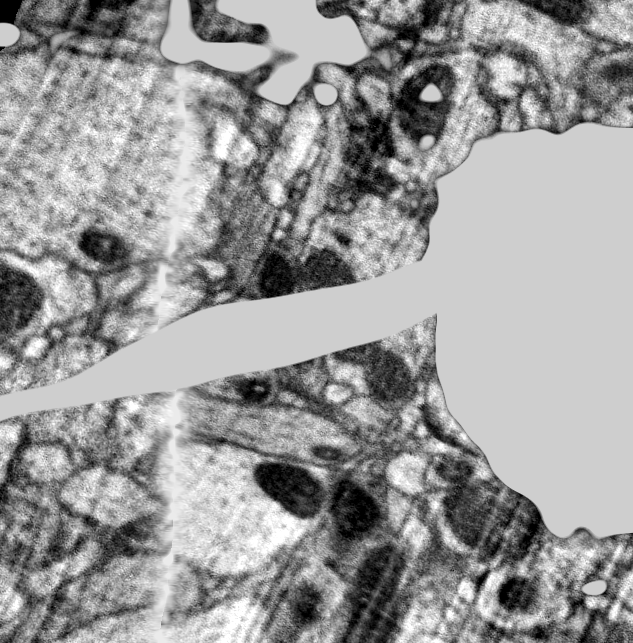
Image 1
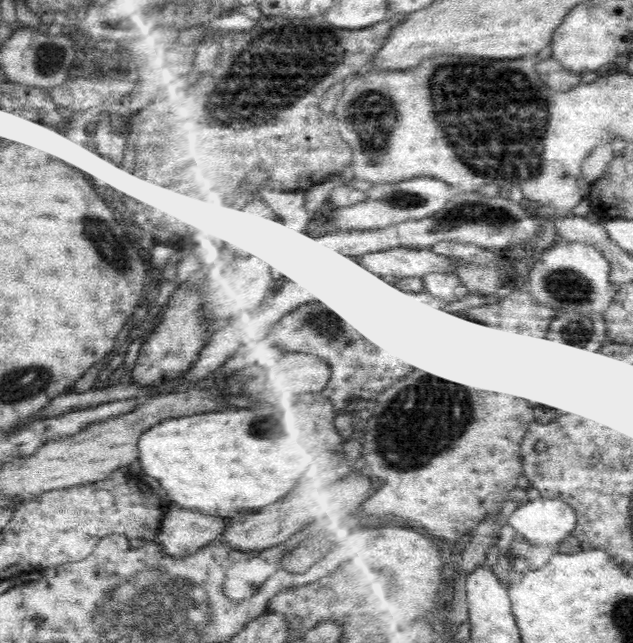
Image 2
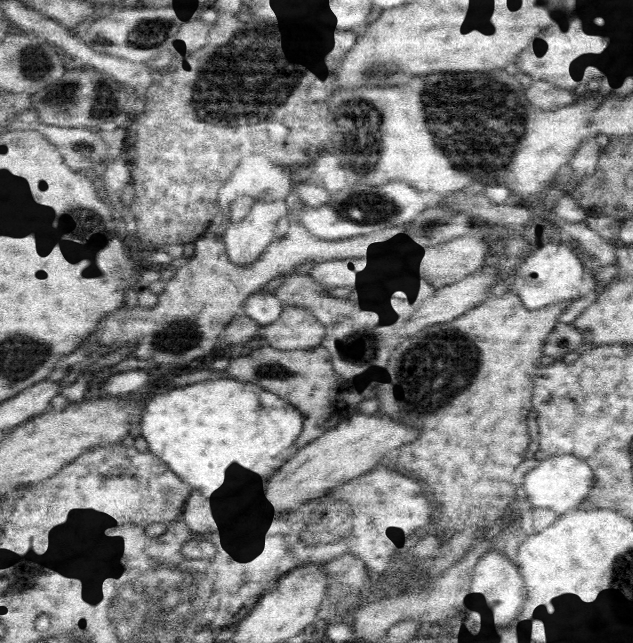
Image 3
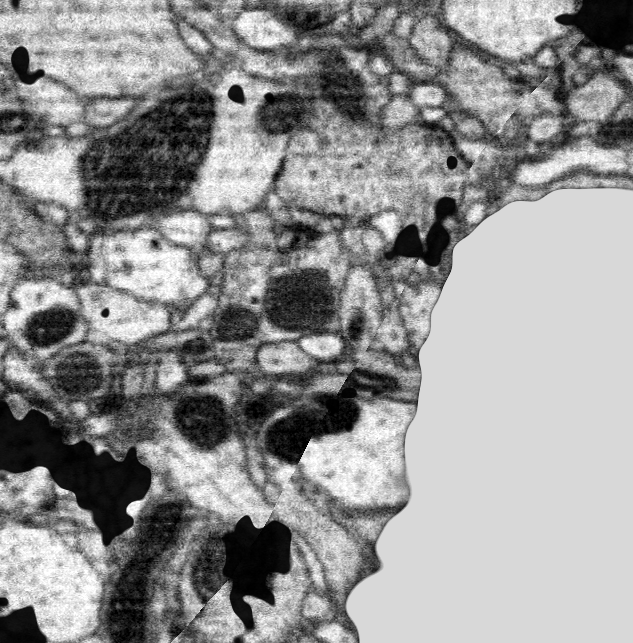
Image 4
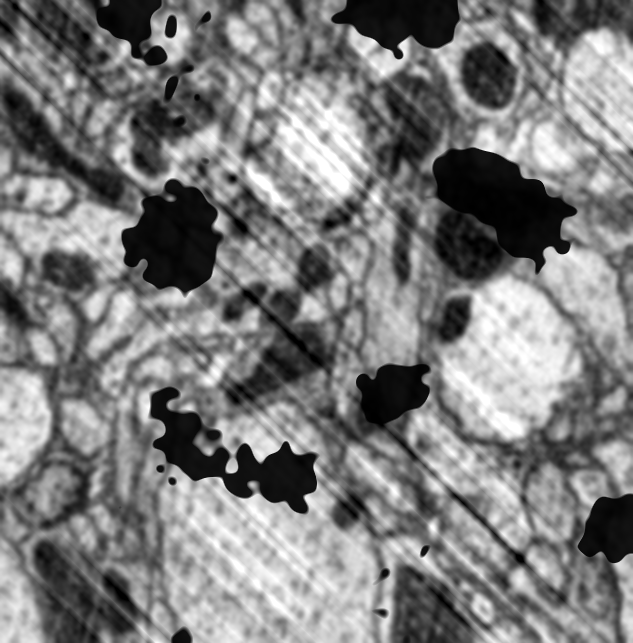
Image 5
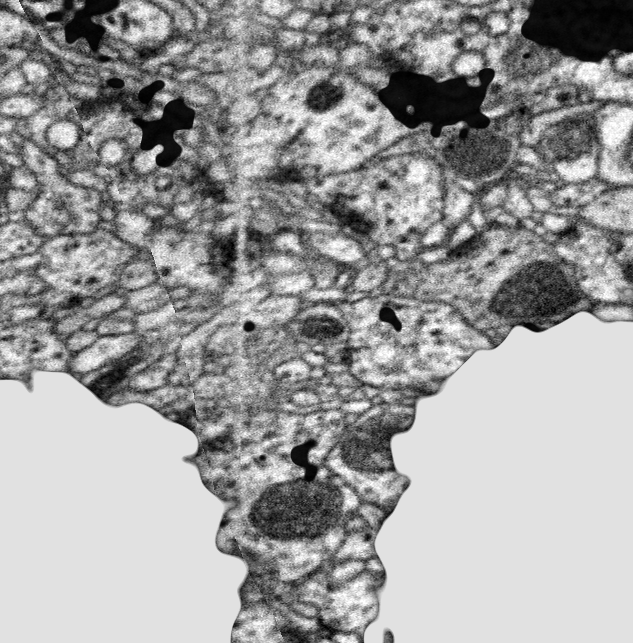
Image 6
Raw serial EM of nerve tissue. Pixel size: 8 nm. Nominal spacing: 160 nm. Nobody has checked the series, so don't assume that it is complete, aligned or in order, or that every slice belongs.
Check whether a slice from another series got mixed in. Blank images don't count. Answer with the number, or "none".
6

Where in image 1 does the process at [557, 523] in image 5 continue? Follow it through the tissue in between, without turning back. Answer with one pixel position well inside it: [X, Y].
[102, 495]

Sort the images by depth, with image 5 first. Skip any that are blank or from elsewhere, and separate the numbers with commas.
5, 1, 4, 2, 3

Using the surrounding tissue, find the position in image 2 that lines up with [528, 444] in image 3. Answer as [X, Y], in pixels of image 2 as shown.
[519, 484]

